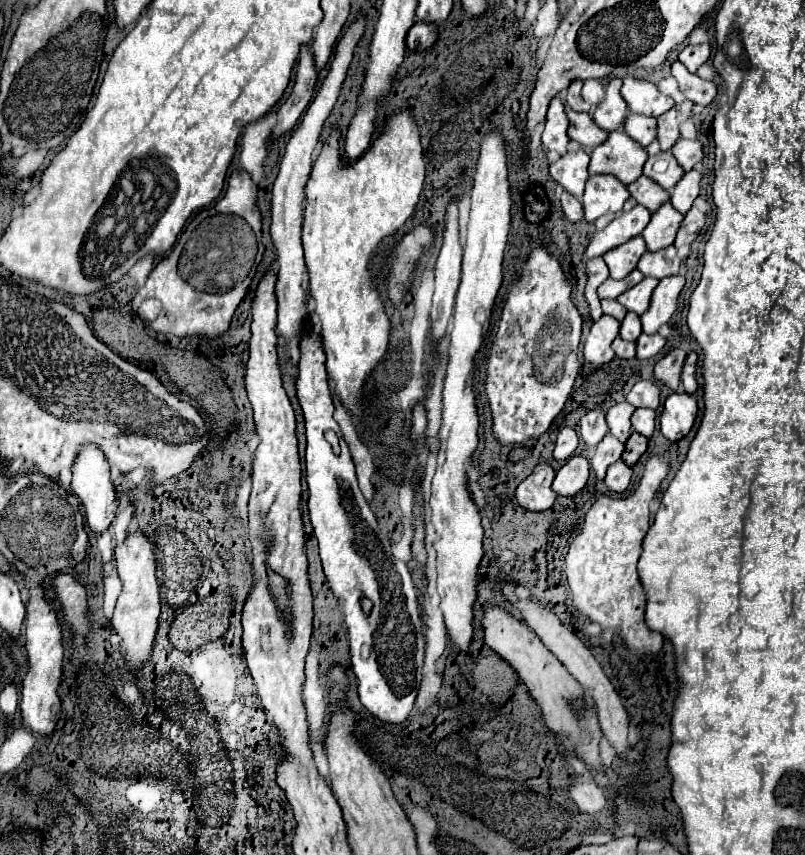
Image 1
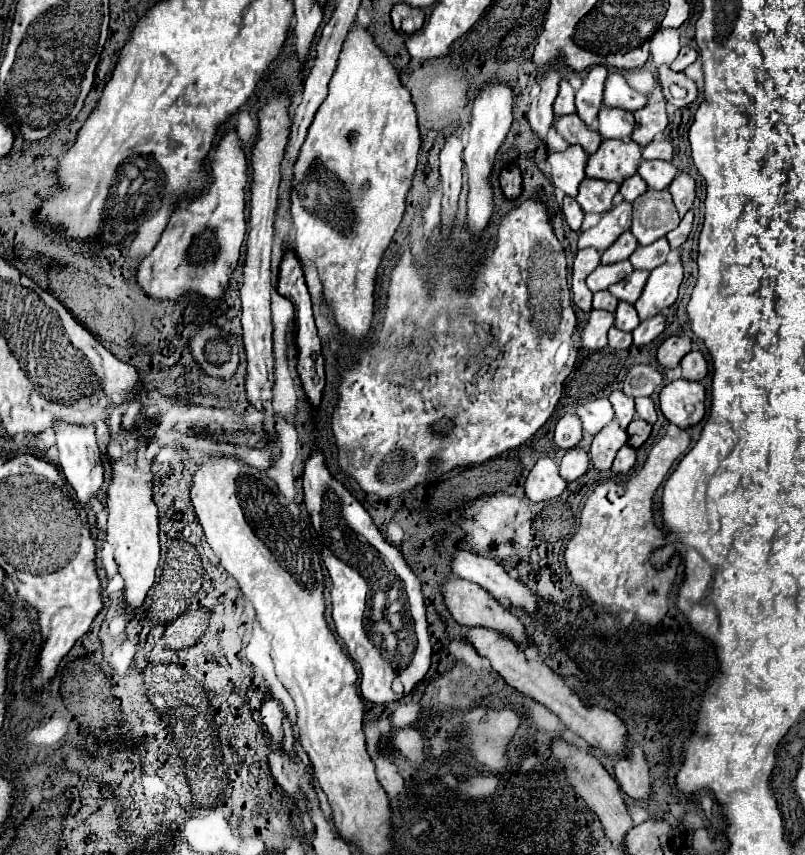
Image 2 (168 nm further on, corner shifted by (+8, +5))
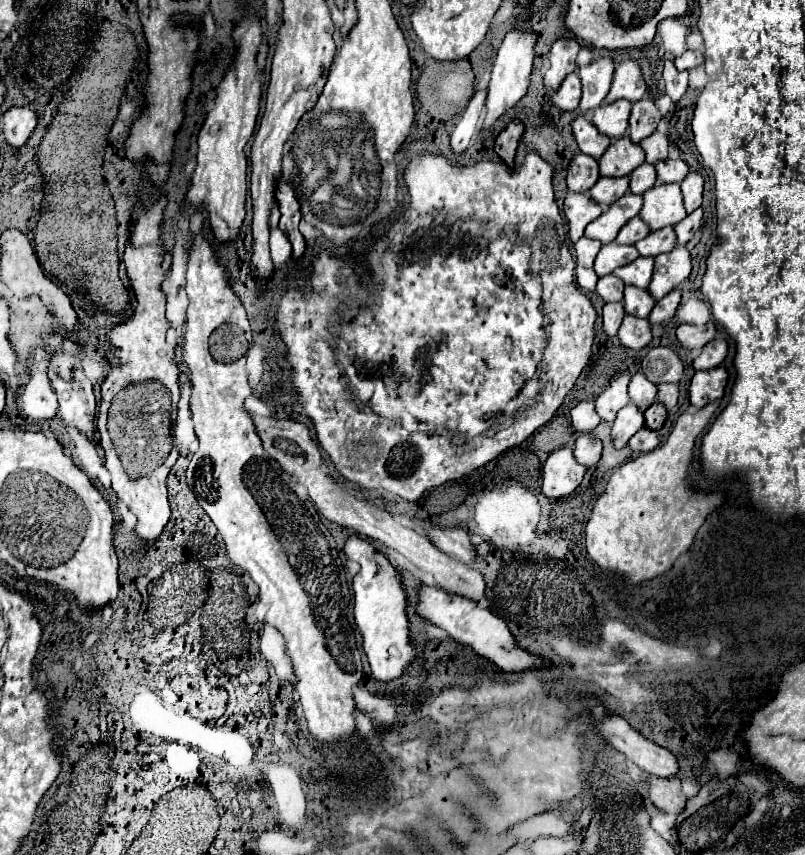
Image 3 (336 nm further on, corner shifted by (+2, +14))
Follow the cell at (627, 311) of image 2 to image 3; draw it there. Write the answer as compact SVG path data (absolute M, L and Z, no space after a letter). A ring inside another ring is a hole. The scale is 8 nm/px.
M632 287L624 289L624 309L628 315L648 317L648 313L652 311L654 305L656 305L656 301L652 301L652 297L648 295L646 289L632 289Z

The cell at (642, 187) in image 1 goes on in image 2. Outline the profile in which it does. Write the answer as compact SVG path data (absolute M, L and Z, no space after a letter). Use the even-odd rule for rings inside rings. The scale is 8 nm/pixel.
M638 174L626 178L626 180L620 184L620 194L624 196L626 202L634 202L634 200L636 200L640 194L644 194L646 190L648 190L648 186L646 186L646 182L644 182Z

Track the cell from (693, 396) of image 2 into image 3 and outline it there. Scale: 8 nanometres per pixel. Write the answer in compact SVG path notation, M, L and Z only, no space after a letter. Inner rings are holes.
M724 367L708 369L708 371L696 371L688 385L688 397L692 407L706 407L708 403L720 399L724 395L728 373Z

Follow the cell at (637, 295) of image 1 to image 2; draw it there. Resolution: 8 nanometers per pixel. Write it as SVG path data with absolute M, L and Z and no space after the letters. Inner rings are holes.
M634 270L628 278L624 278L622 282L616 282L616 284L610 286L608 290L610 290L618 300L624 300L624 302L628 302L628 304L634 304L634 302L640 298L642 290L644 290L644 284L646 284L646 280L648 280L648 274L650 274L650 272L646 272L646 270Z

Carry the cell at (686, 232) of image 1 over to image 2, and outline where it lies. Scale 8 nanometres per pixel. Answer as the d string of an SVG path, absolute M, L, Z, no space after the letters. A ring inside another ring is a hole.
M688 212L684 218L682 218L682 222L672 230L672 232L668 232L668 242L670 242L670 246L672 248L678 248L678 246L682 246L684 242L686 242L686 238L688 238L688 234L690 234L690 228L692 228L692 212Z

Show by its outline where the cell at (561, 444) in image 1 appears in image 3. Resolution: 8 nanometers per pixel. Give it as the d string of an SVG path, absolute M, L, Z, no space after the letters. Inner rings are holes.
M582 401L582 403L578 403L578 405L570 411L570 419L572 419L572 427L574 427L578 433L590 433L590 431L600 423L600 417L596 415L592 401Z

